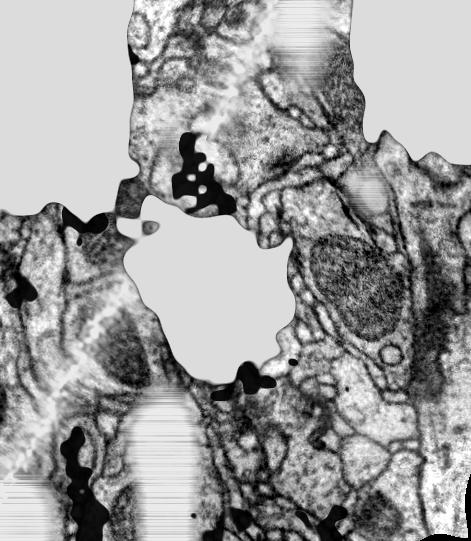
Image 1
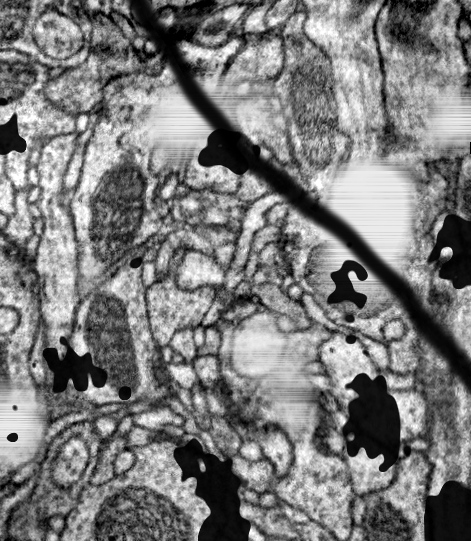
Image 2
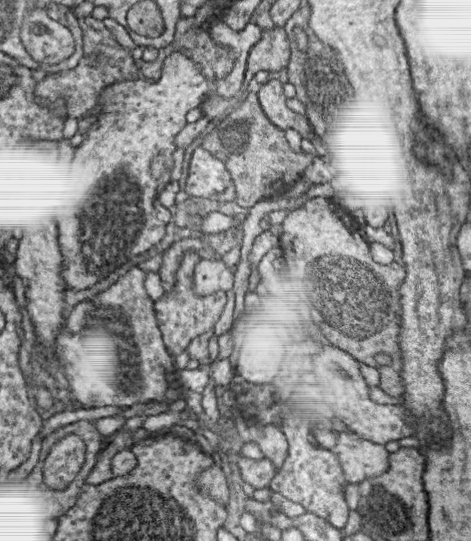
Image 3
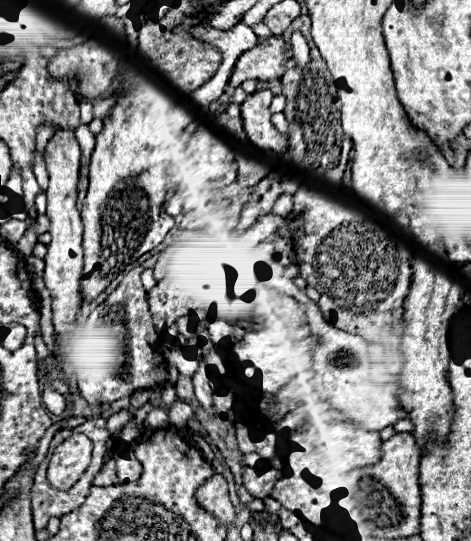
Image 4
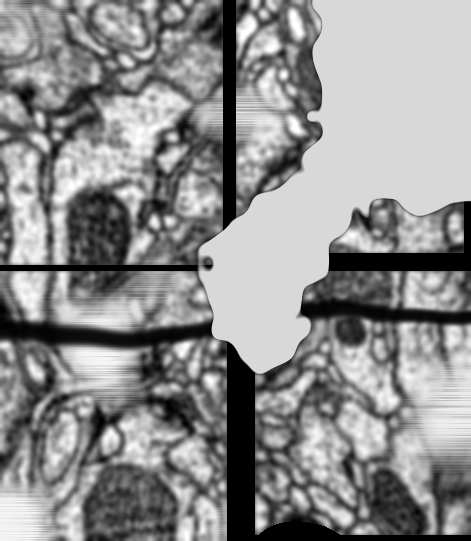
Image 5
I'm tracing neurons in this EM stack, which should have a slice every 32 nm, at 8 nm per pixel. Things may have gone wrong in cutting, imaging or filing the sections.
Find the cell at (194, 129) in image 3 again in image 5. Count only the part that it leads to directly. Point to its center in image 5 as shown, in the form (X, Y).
(170, 160)

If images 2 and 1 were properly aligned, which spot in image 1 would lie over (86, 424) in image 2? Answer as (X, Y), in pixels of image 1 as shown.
(90, 415)

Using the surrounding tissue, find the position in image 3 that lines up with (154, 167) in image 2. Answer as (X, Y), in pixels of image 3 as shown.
(153, 173)

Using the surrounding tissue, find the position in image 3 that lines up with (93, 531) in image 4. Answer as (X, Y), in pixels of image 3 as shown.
(87, 529)

